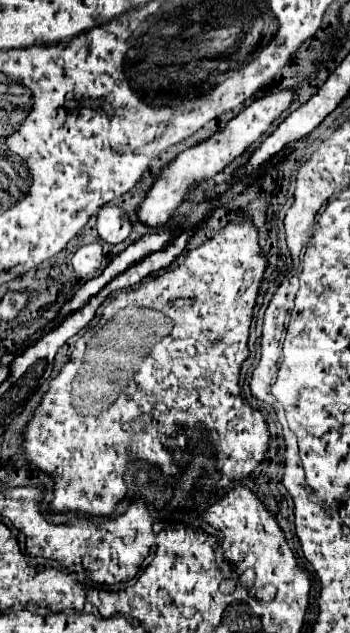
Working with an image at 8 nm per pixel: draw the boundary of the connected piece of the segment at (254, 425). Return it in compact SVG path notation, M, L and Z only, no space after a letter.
M228 223L210 241L206 241L198 249L190 251L188 257L184 259L184 263L180 263L178 267L174 267L170 271L164 271L162 275L158 275L156 279L152 279L148 283L138 285L130 293L120 291L120 293L114 295L114 299L104 307L100 323L96 327L88 329L76 341L74 351L70 355L70 361L62 367L60 375L50 383L50 389L46 391L40 407L36 409L34 419L26 427L26 443L24 443L26 459L30 461L30 465L34 469L46 471L46 473L54 475L54 479L56 479L54 501L50 503L50 511L54 511L54 513L82 511L82 513L90 513L90 515L112 515L116 503L126 497L126 485L124 485L124 479L122 479L124 463L130 461L130 459L146 459L150 463L160 465L160 459L152 451L152 445L154 443L164 443L164 435L172 435L172 431L176 431L176 427L179 425L180 427L206 427L210 431L210 439L214 441L214 453L224 457L222 469L248 469L244 473L252 473L256 469L256 465L264 459L264 453L268 449L270 433L266 429L264 417L260 413L254 413L254 409L250 405L244 405L244 401L240 397L238 379L240 379L240 365L248 357L248 347L246 347L248 329L250 329L252 309L256 305L256 295L258 295L258 289L260 289L264 269L266 269L266 261L260 255L256 229L250 227L250 225L242 225L242 223Z

